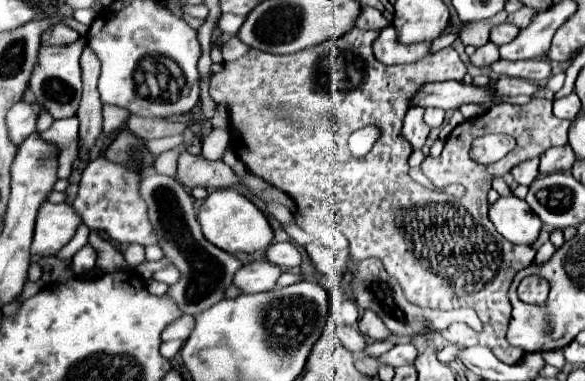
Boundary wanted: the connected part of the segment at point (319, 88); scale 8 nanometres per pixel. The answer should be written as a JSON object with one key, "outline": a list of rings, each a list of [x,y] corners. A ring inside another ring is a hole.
{"outline":[[[353,28],[345,36],[337,40],[321,42],[319,46],[305,48],[297,54],[277,56],[269,52],[249,50],[247,56],[239,58],[237,62],[225,64],[225,70],[219,74],[213,74],[209,94],[217,104],[231,104],[231,148],[241,158],[241,162],[259,178],[269,182],[271,186],[283,190],[289,194],[289,198],[295,204],[297,216],[311,216],[335,226],[345,234],[349,240],[349,252],[351,262],[357,264],[365,258],[379,258],[385,266],[385,270],[399,280],[403,292],[407,292],[407,300],[417,302],[417,306],[423,308],[437,308],[437,310],[455,310],[455,308],[473,308],[481,322],[483,322],[483,334],[469,336],[465,346],[487,346],[499,360],[505,364],[517,364],[517,360],[523,356],[523,350],[511,346],[505,340],[507,322],[511,316],[511,304],[507,300],[507,288],[513,280],[513,276],[529,266],[535,258],[533,246],[515,246],[509,240],[503,240],[491,220],[487,218],[487,190],[491,188],[491,176],[503,176],[515,164],[527,160],[527,158],[539,158],[545,150],[555,146],[565,146],[569,120],[559,120],[553,114],[553,102],[545,98],[535,98],[529,104],[523,106],[511,106],[511,104],[499,104],[487,110],[483,116],[477,116],[475,120],[467,120],[459,124],[447,138],[447,144],[443,148],[443,156],[439,158],[425,158],[421,168],[427,178],[433,180],[437,188],[443,188],[451,182],[463,184],[465,194],[463,200],[441,194],[435,190],[429,190],[421,184],[415,184],[407,170],[407,158],[413,152],[407,140],[399,136],[399,126],[403,126],[403,116],[407,112],[409,98],[421,88],[425,82],[443,82],[443,80],[461,80],[461,74],[467,74],[465,64],[461,62],[459,54],[453,48],[445,48],[433,56],[427,56],[413,64],[399,64],[399,66],[385,66],[375,60],[371,52],[371,44],[377,38],[377,32],[371,30],[359,30]],[[303,84],[313,84],[311,92],[303,92]],[[303,96],[321,96],[317,102],[315,112],[325,116],[325,124],[319,128],[311,126],[299,126],[295,120],[289,118],[289,110],[303,104]],[[375,124],[383,130],[381,138],[375,142],[373,150],[363,156],[355,158],[351,156],[345,146],[349,136],[363,128]],[[483,134],[509,134],[515,138],[515,148],[499,162],[495,164],[477,164],[469,156],[469,148],[475,138]]]}

